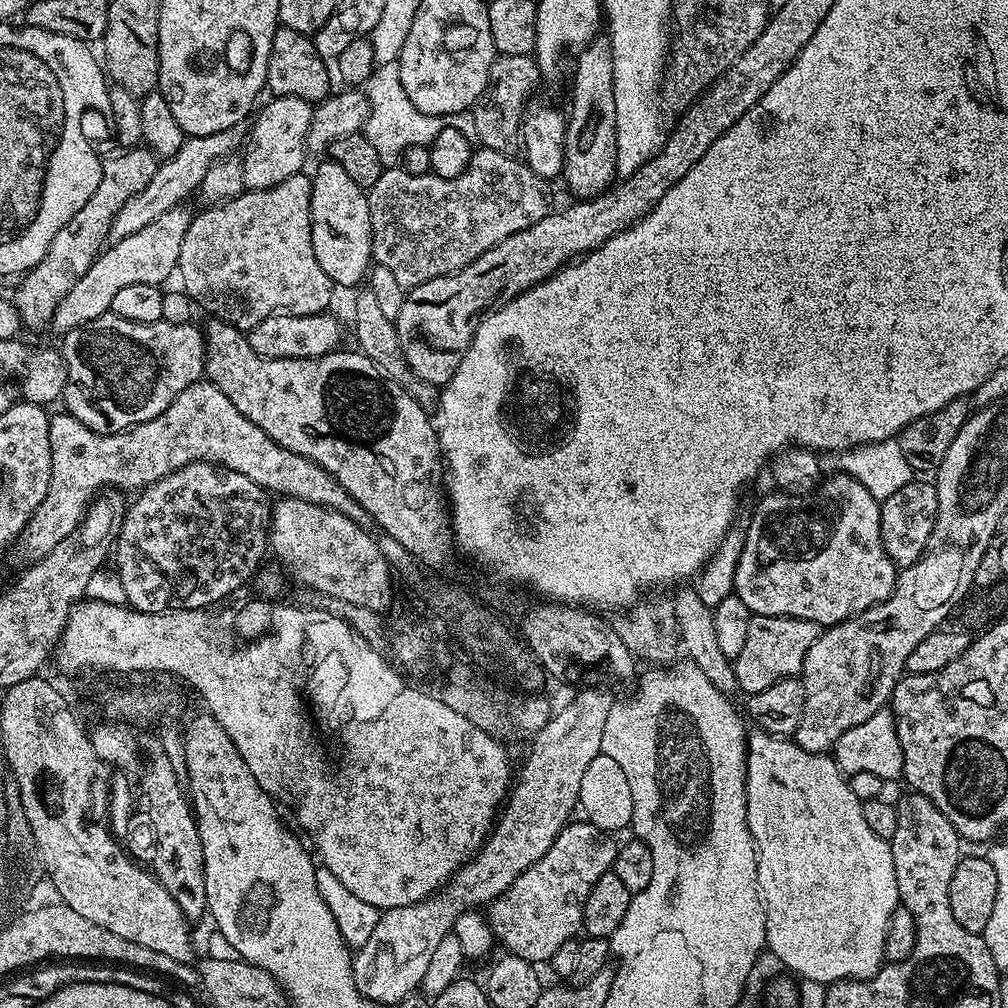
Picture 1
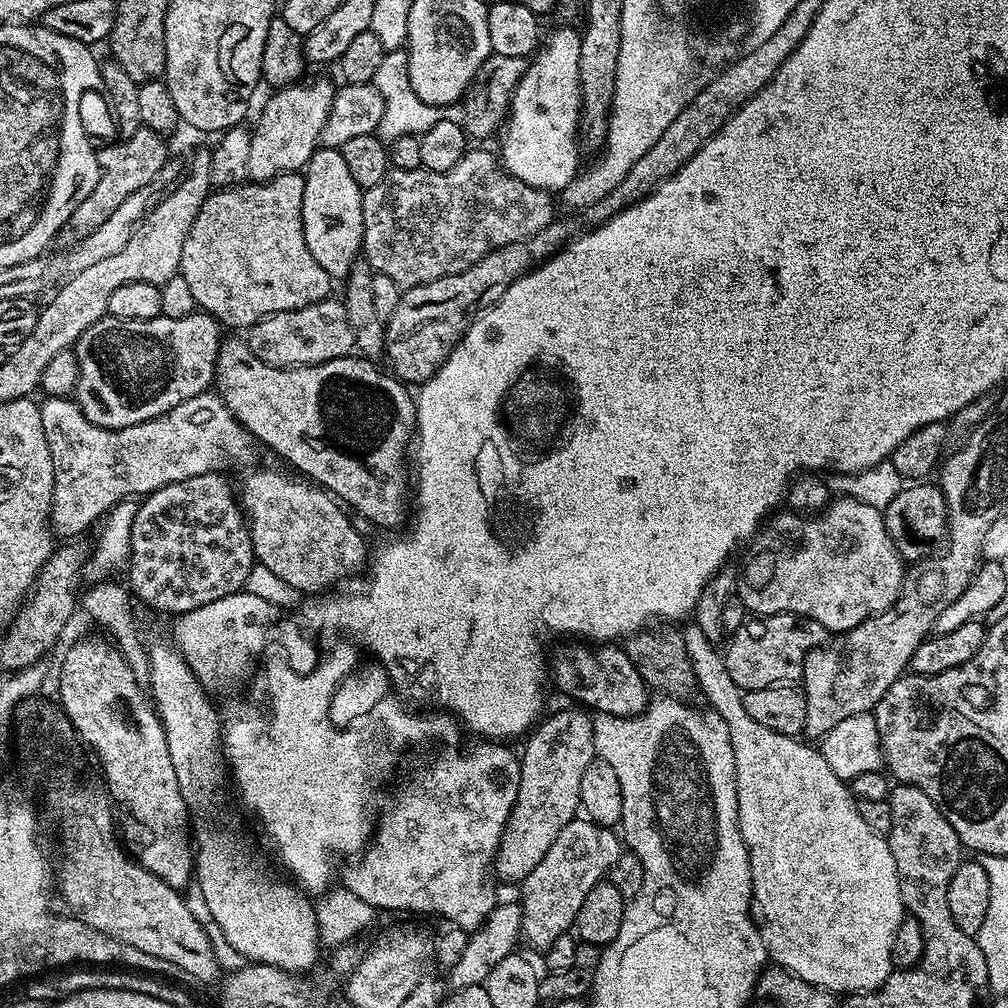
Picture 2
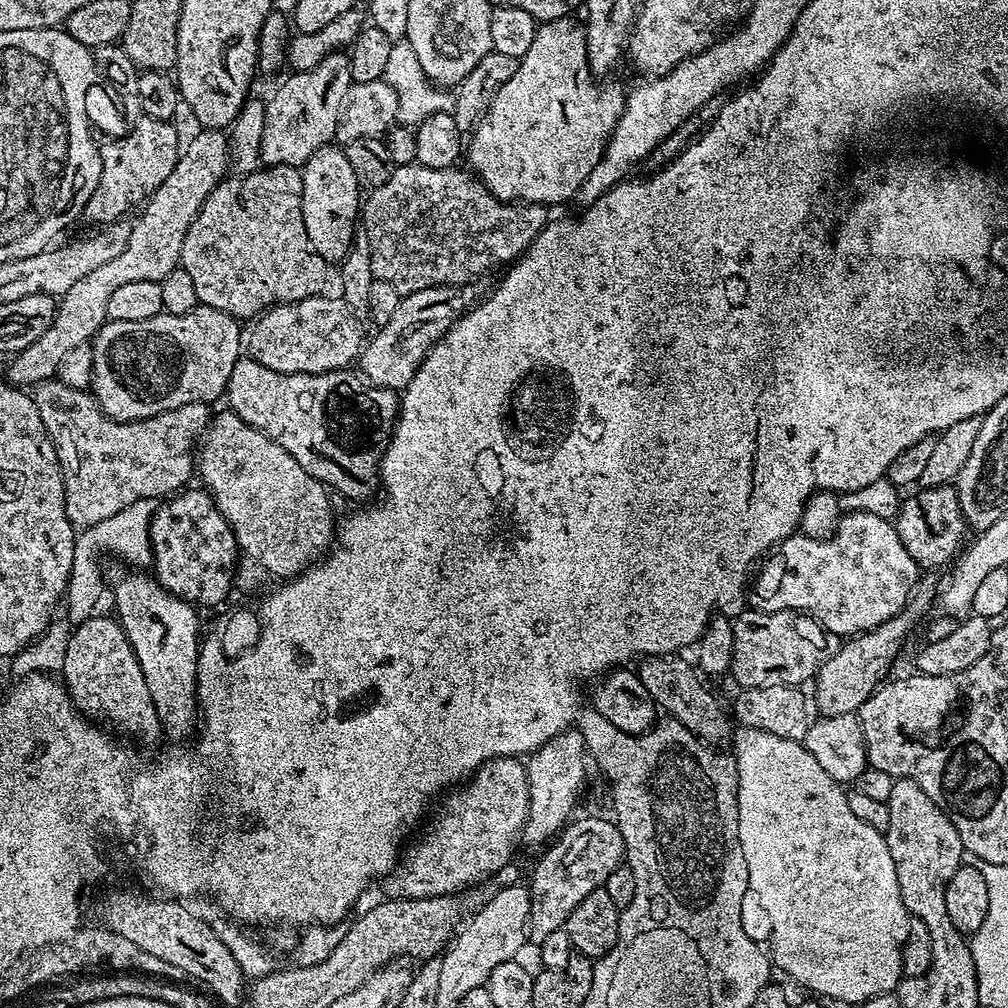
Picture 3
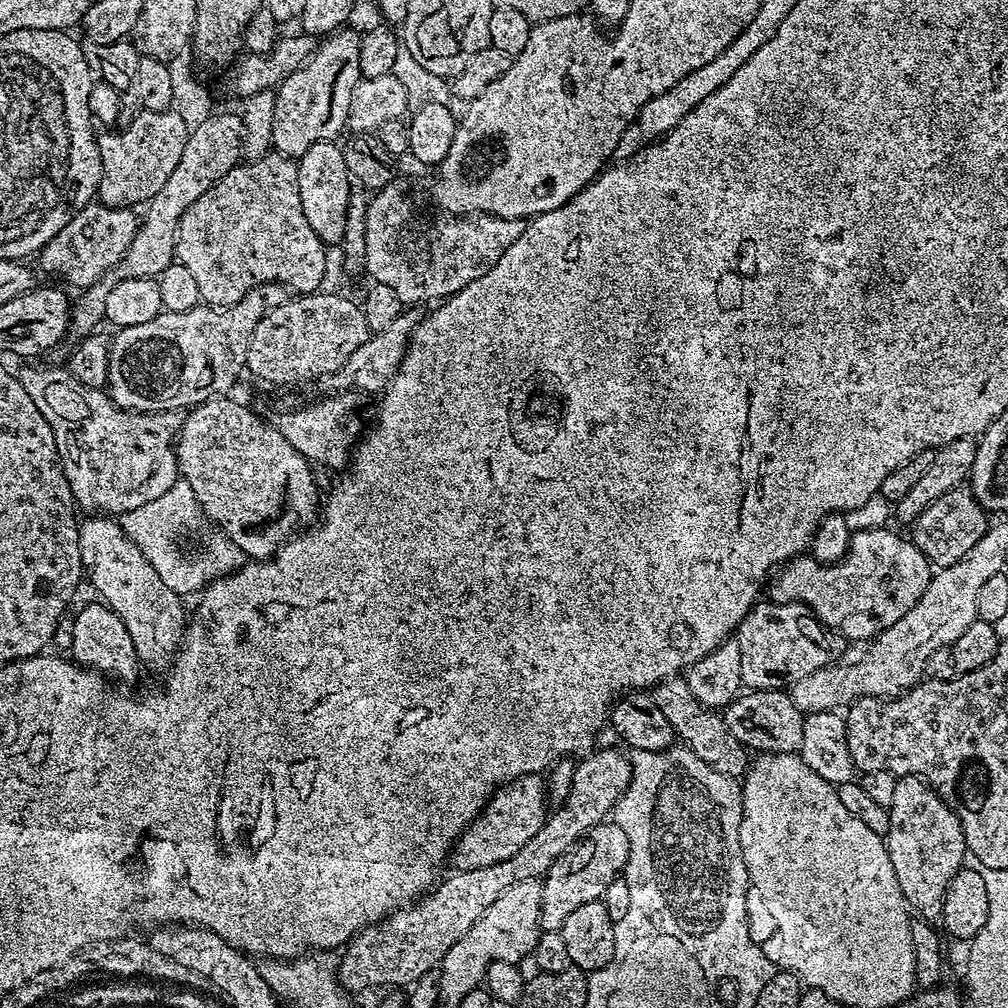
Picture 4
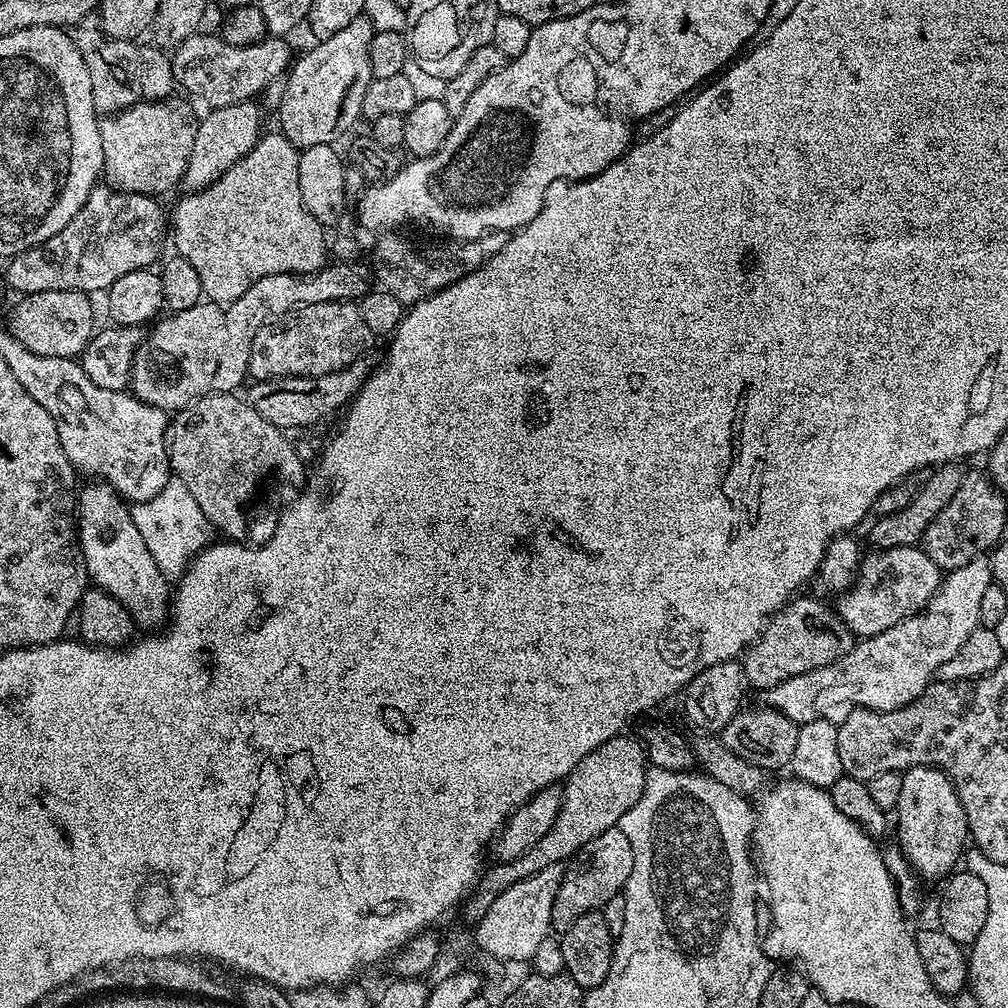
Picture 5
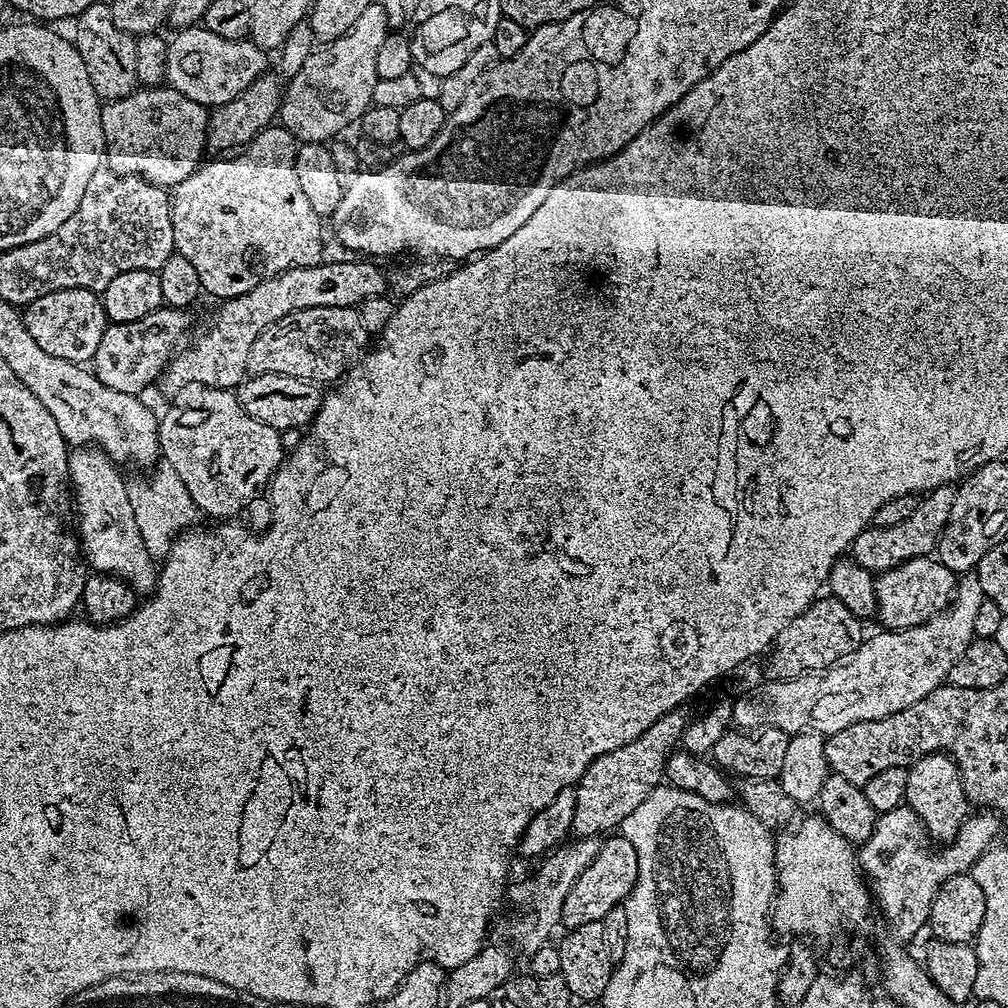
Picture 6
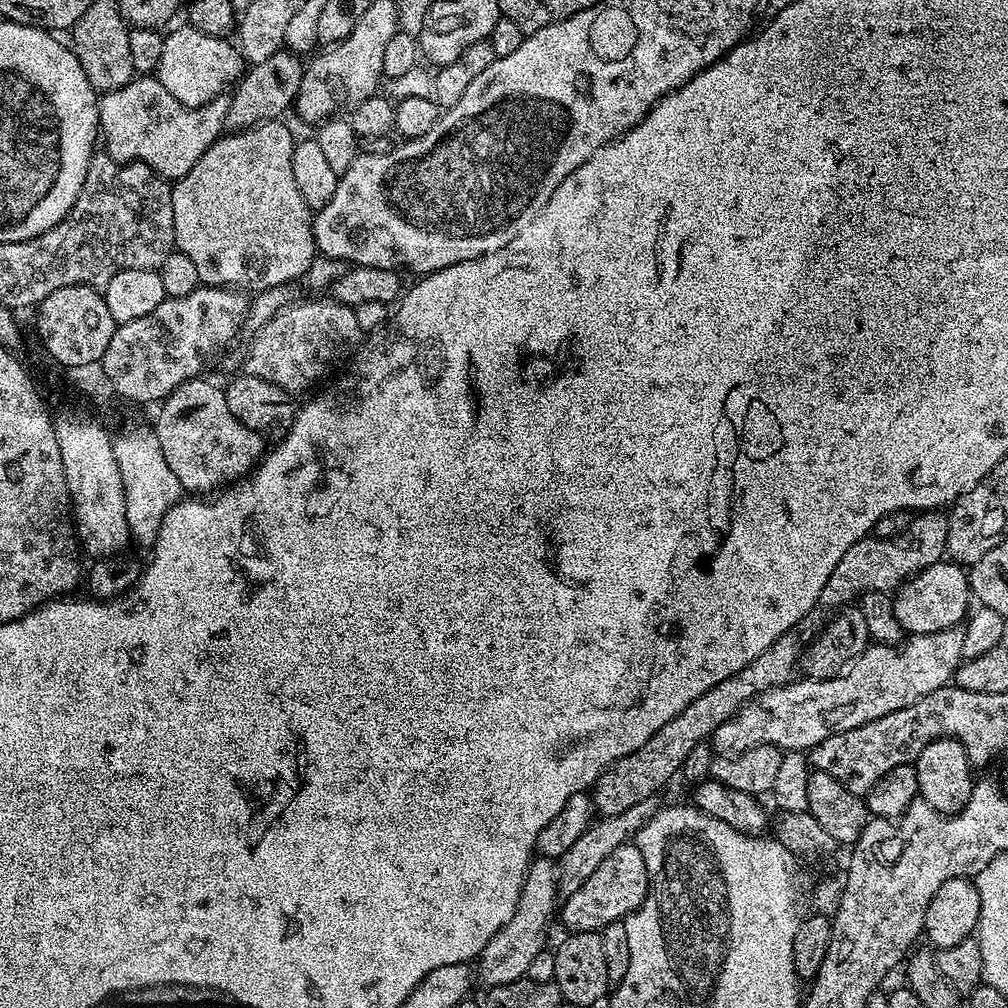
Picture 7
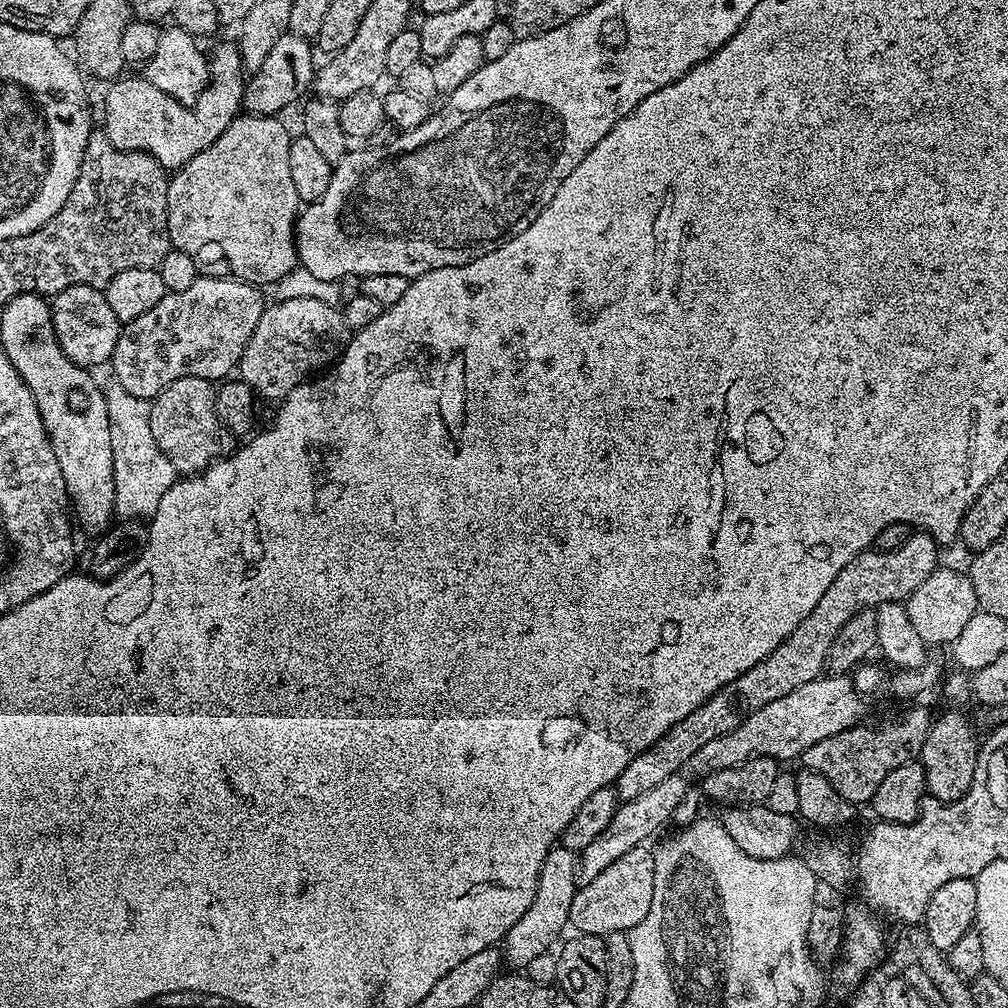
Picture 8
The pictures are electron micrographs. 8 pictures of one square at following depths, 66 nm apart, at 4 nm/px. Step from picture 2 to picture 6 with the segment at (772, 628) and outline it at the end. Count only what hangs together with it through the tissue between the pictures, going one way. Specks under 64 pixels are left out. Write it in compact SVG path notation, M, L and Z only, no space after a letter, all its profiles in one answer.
M831 594L816 599L802 614L798 614L773 640L768 659L768 680L789 680L808 672L823 672L832 664L852 655L866 638L862 620Z

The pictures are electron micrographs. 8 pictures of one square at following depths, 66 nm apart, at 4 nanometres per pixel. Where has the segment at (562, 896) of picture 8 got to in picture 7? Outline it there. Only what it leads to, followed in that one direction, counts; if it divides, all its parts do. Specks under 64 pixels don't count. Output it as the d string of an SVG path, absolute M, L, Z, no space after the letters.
M537 855L532 863L528 865L528 873L522 886L522 894L514 914L486 942L486 946L480 951L478 959L474 964L474 976L477 981L484 983L485 989L497 988L503 984L509 984L515 980L523 980L530 970L530 962L539 952L545 951L548 940L548 927L558 912L558 885L560 874L555 859Z

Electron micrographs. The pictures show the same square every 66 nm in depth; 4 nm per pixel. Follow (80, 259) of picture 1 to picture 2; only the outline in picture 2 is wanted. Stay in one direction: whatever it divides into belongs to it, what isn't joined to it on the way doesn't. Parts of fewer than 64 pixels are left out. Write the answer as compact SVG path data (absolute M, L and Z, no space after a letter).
M141 126L132 137L117 139L117 144L108 144L104 149L101 147L96 154L100 163L98 186L94 186L94 190L86 194L86 202L81 202L78 210L66 218L60 227L59 243L71 246L94 234L94 230L98 230L98 226L102 226L102 222L106 222L106 218L110 218L110 214L114 214L114 210L118 210L118 206L122 206L122 202L134 194L134 190L142 190L142 186L149 184L170 159L164 140L161 133Z

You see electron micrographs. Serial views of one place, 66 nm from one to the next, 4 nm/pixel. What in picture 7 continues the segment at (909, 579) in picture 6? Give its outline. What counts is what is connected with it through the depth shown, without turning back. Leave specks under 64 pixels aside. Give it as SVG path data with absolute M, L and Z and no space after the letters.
M941 562L905 580L895 589L892 604L903 631L917 636L957 627L969 615L968 600L970 604L967 571L955 562Z

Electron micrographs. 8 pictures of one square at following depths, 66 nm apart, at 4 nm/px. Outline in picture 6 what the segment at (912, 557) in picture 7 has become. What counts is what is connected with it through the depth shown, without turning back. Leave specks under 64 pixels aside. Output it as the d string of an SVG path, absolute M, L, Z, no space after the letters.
M943 484L933 488L923 498L917 499L914 514L906 518L906 522L898 522L898 526L885 528L865 528L862 534L852 543L850 556L860 566L873 574L888 571L909 560L911 556L932 556L936 550L936 541L940 539L942 530L950 518L950 510L956 501L956 488L952 484Z

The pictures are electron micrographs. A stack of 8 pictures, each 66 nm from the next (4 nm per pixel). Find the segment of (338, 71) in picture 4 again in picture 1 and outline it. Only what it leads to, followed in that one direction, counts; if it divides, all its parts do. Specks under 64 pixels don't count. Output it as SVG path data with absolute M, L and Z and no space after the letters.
M278 96L269 101L264 109L261 107L255 113L256 121L254 116L252 129L247 129L247 140L242 148L244 186L254 192L278 186L278 182L286 182L286 178L297 175L303 169L300 167L306 157L306 141L314 111L309 101L293 96Z

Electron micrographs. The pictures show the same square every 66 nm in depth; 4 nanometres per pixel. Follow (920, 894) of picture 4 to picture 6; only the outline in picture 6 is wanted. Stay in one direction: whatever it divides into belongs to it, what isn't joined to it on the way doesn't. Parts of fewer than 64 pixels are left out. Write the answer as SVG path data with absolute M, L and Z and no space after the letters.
M944 752L918 758L908 768L904 798L907 807L913 808L924 823L925 832L936 842L953 840L970 815L970 801L960 780L958 766Z

